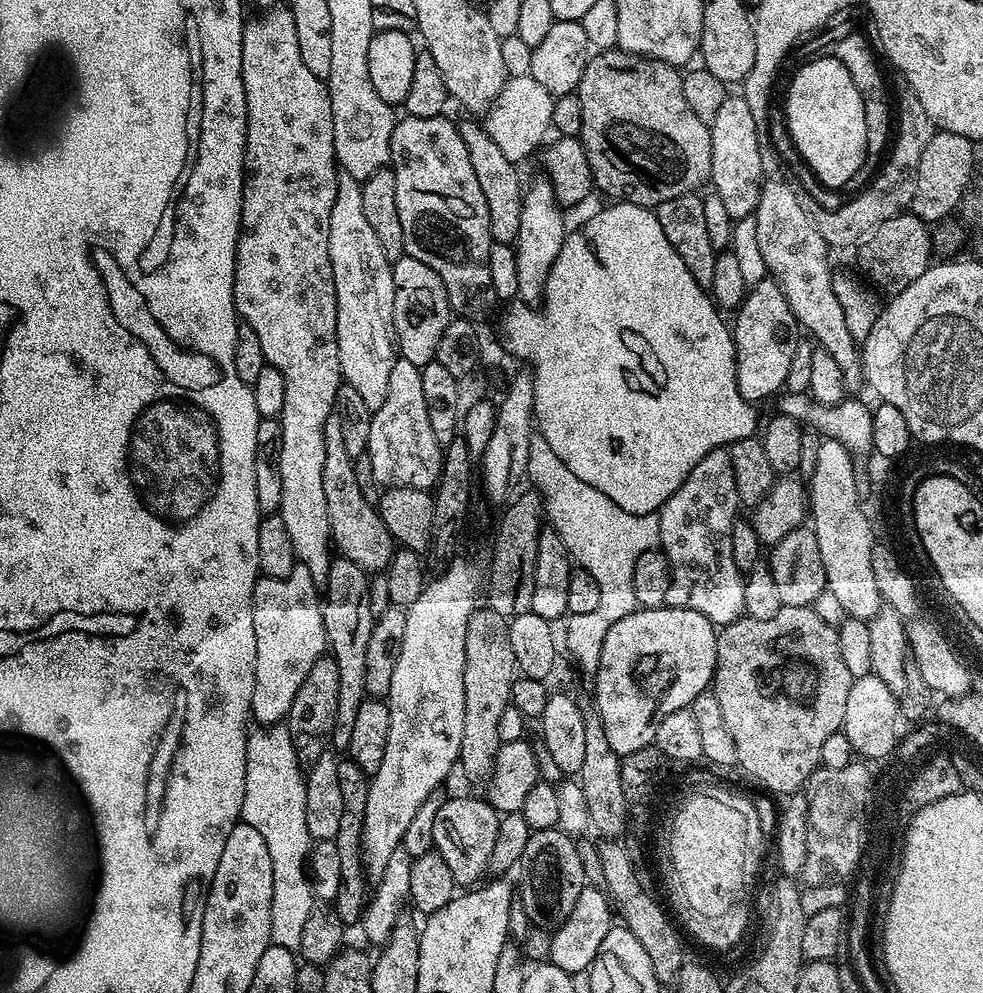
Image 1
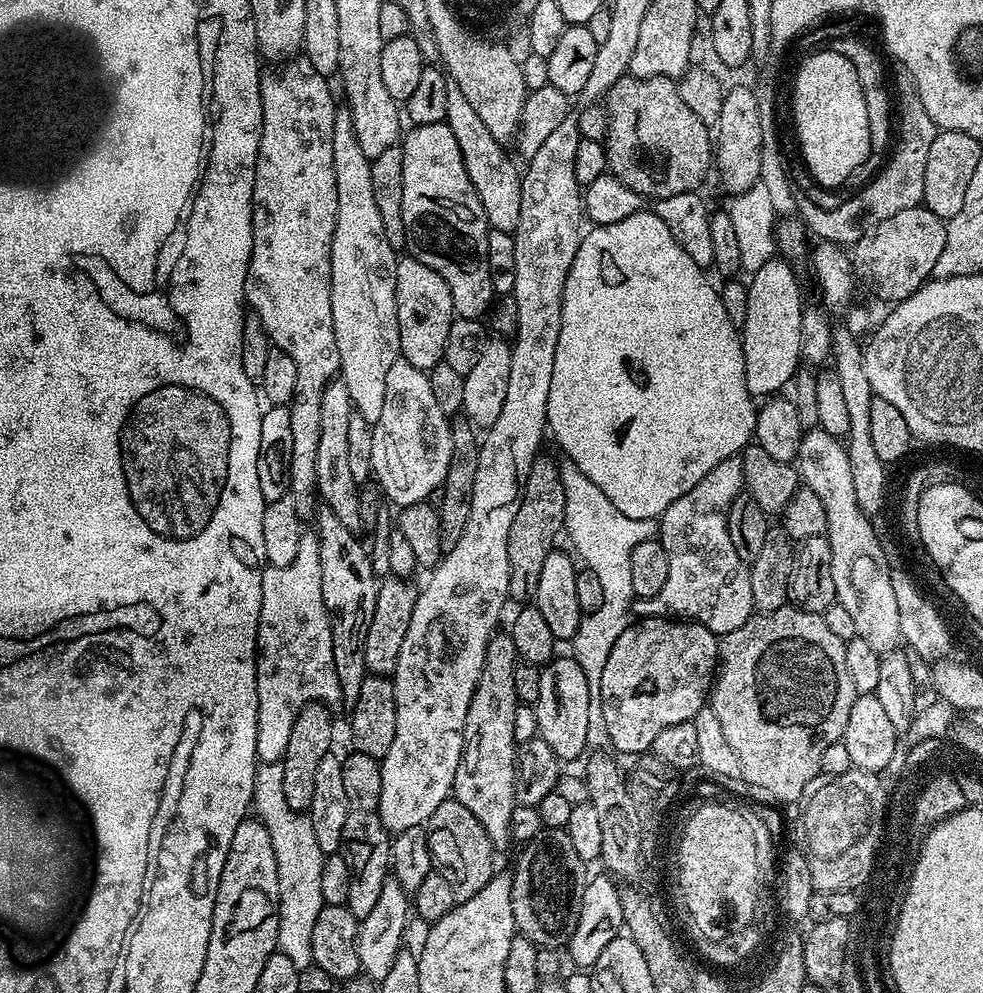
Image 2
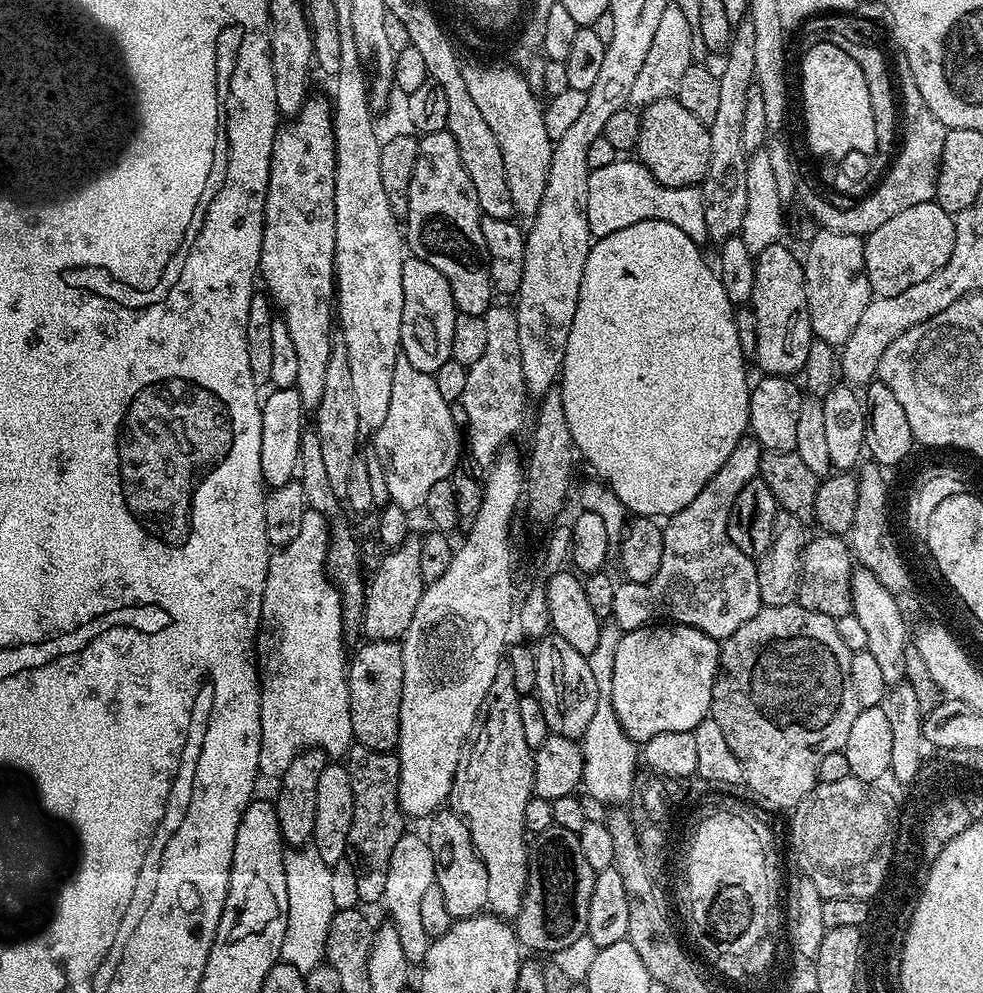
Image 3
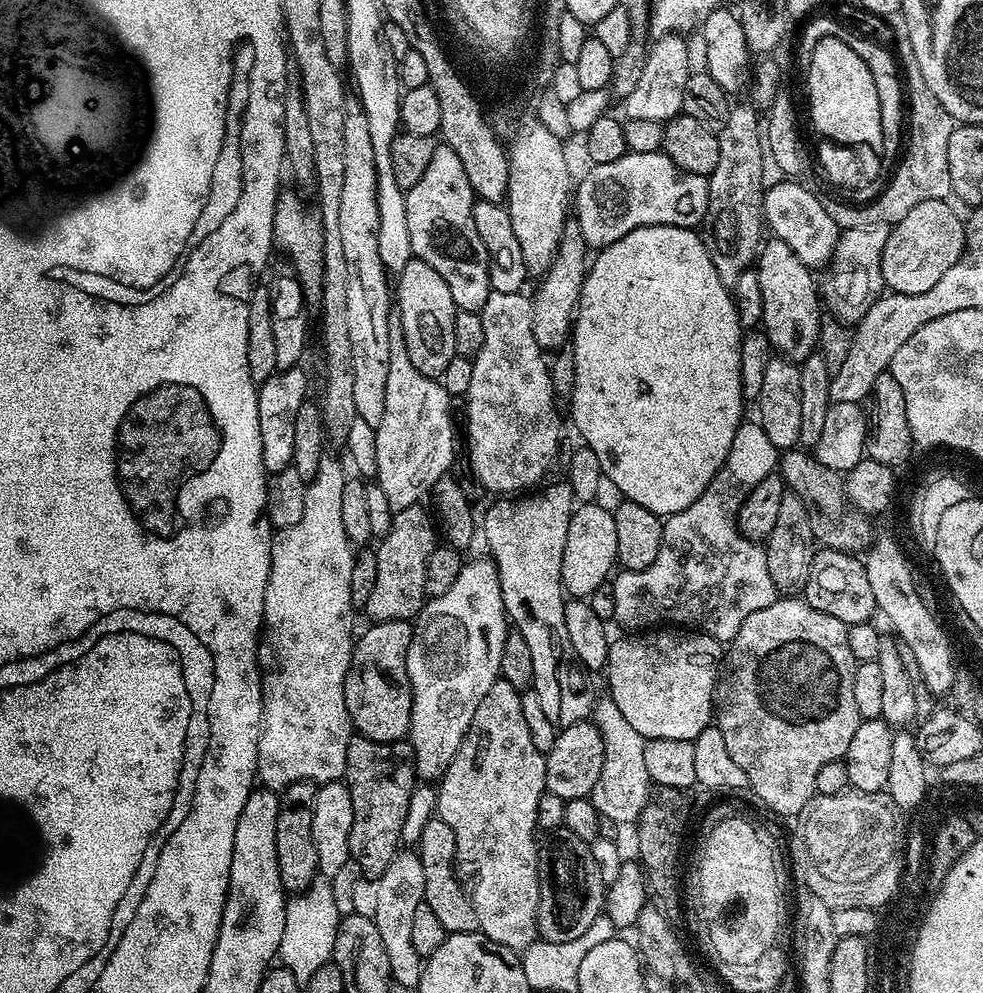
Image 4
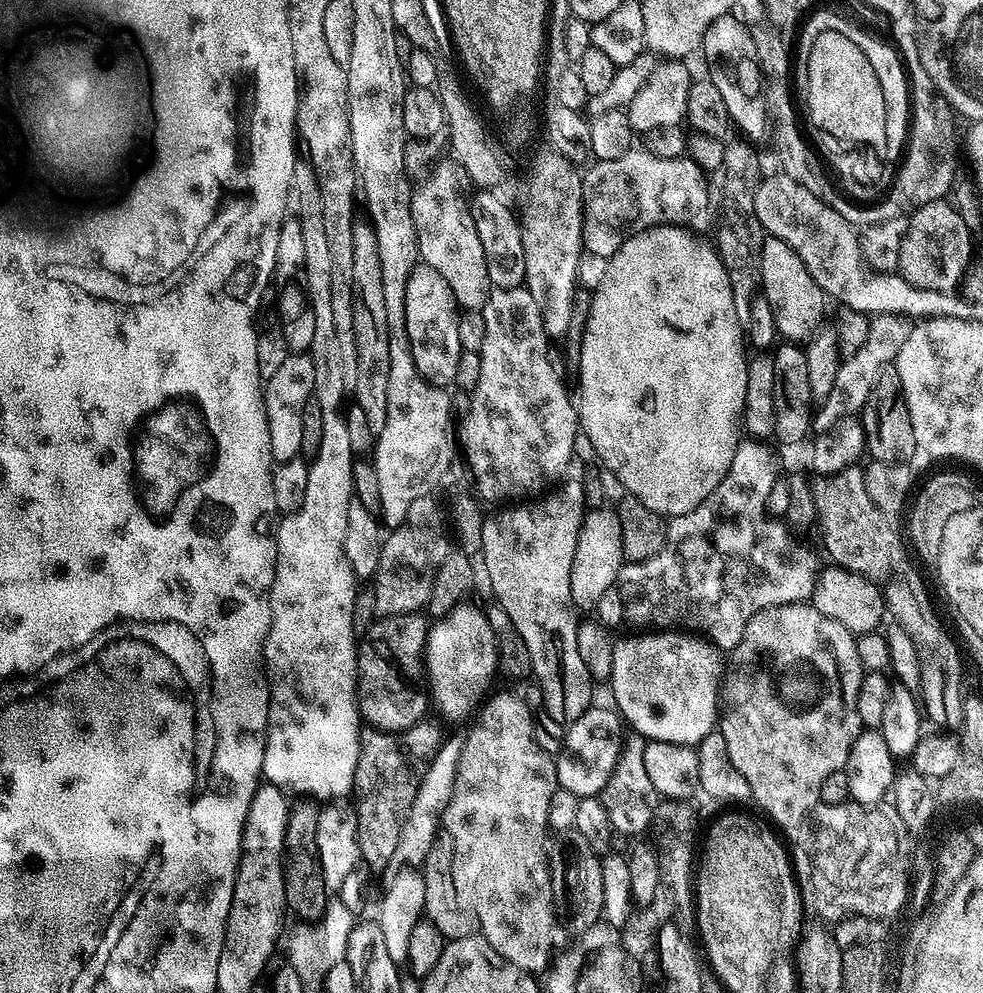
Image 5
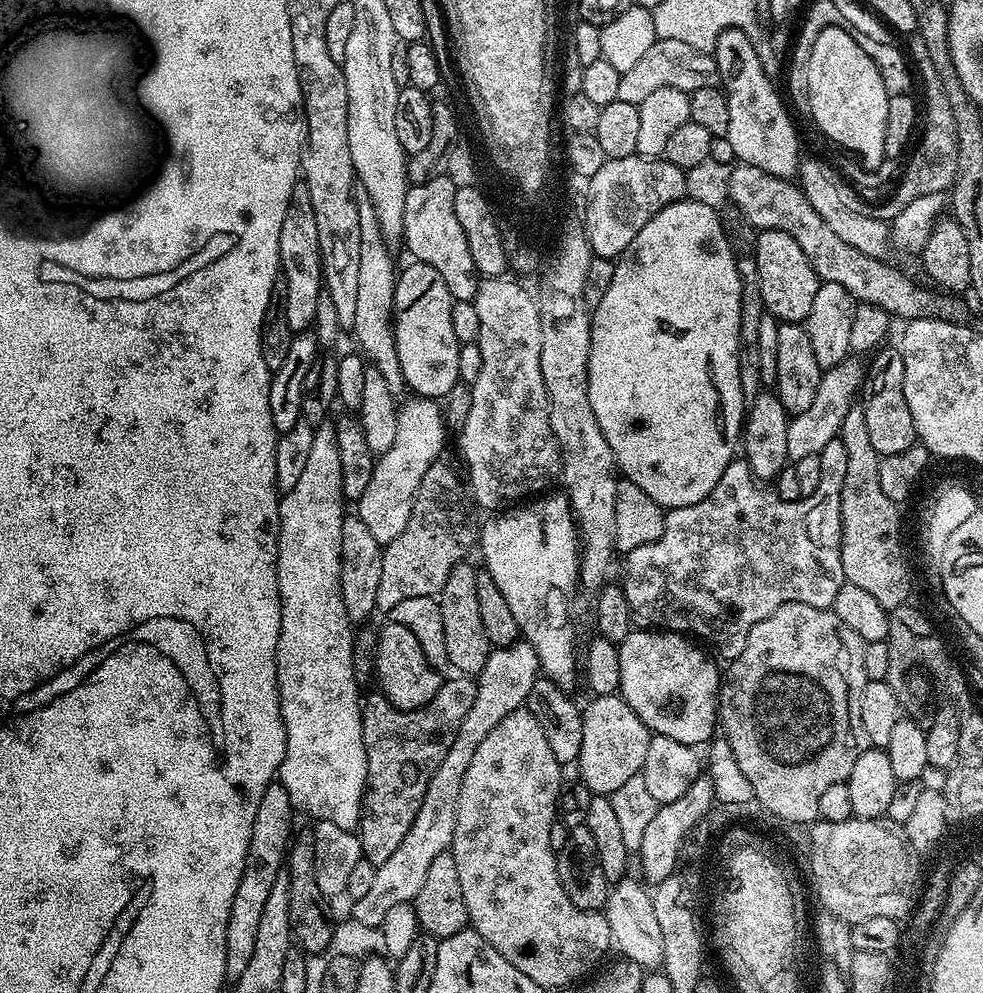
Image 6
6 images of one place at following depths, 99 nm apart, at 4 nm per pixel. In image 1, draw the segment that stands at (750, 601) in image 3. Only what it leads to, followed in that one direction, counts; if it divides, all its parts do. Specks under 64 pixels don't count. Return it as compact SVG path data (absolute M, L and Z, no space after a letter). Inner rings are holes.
M715 448L686 474L686 482L674 490L674 494L659 510L659 547L668 556L672 567L672 581L667 607L698 610L714 626L723 626L744 615L744 577L740 567L730 554L730 530L738 519L736 508L741 507L738 490L734 486L734 468L730 466L728 448Z

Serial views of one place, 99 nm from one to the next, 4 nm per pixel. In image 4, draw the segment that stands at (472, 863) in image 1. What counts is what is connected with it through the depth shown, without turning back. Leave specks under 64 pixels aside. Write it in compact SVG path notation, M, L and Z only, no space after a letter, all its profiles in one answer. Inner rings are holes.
M438 818L428 820L418 841L418 855L426 874L424 903L434 910L438 922L442 922L445 933L477 931L480 926L478 914L456 870L454 830L450 830L450 826L446 826L446 822Z

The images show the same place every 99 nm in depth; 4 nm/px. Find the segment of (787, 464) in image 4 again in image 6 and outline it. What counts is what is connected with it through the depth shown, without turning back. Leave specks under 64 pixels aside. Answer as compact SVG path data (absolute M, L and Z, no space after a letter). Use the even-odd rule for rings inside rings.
M854 406L848 411L844 425L840 427L839 438L844 441L849 459L841 494L842 574L847 583L866 590L873 598L883 600L883 604L896 604L904 597L908 580L905 579L904 564L900 563L900 549L896 543L896 513L890 498L884 499L878 476L882 457L870 443L863 407Z

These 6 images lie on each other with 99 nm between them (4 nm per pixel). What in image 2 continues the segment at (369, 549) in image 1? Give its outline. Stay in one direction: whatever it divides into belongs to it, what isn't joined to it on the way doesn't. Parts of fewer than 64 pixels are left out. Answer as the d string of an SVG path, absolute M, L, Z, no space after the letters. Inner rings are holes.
M339 378L329 382L322 394L322 423L320 423L320 433L318 433L318 459L314 461L314 470L319 499L330 509L341 526L356 530L360 528L359 491L354 478L350 478L350 466L347 463L350 459L347 428L352 411L354 411L352 399L350 390L346 390L346 382Z

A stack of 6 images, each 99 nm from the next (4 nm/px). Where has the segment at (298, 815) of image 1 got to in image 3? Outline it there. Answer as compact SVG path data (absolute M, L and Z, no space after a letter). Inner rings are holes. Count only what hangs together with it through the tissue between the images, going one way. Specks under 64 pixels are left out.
M315 846L289 847L284 854L284 869L286 870L288 921L280 960L294 966L294 970L306 973L314 970L314 966L318 966L324 960L326 934L337 911L330 883L332 870L329 864L322 862L322 857Z

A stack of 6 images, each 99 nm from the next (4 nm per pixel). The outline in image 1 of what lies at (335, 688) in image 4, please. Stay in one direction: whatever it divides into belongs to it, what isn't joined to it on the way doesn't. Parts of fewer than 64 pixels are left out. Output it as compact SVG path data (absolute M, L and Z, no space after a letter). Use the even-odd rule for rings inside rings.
M299 563L294 570L290 570L290 574L286 574L286 578L261 575L252 595L252 617L258 658L251 719L260 723L257 725L271 726L287 717L294 694L298 694L298 686L306 682L306 676L314 670L314 664L328 648L322 592L318 582L310 570Z

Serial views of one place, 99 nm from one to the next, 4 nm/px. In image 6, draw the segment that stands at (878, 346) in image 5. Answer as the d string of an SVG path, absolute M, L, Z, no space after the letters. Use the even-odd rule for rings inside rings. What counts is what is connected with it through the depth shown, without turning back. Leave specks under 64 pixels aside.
M849 358L838 366L827 369L820 377L812 405L807 410L802 410L802 414L789 419L786 430L786 450L789 461L795 462L802 458L818 456L828 442L839 437L840 427L844 425L846 414L857 403L858 393L866 380L865 365L863 368L855 359Z

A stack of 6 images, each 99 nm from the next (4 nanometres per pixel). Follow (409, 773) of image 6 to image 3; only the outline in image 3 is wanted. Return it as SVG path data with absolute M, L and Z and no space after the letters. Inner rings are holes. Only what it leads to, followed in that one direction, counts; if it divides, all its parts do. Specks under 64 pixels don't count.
M353 743L346 753L350 774L350 790L354 790L354 818L350 822L346 859L354 866L358 878L358 898L365 905L383 901L386 890L386 870L390 870L390 854L406 831L406 817L398 802L400 758L395 751L370 750Z

